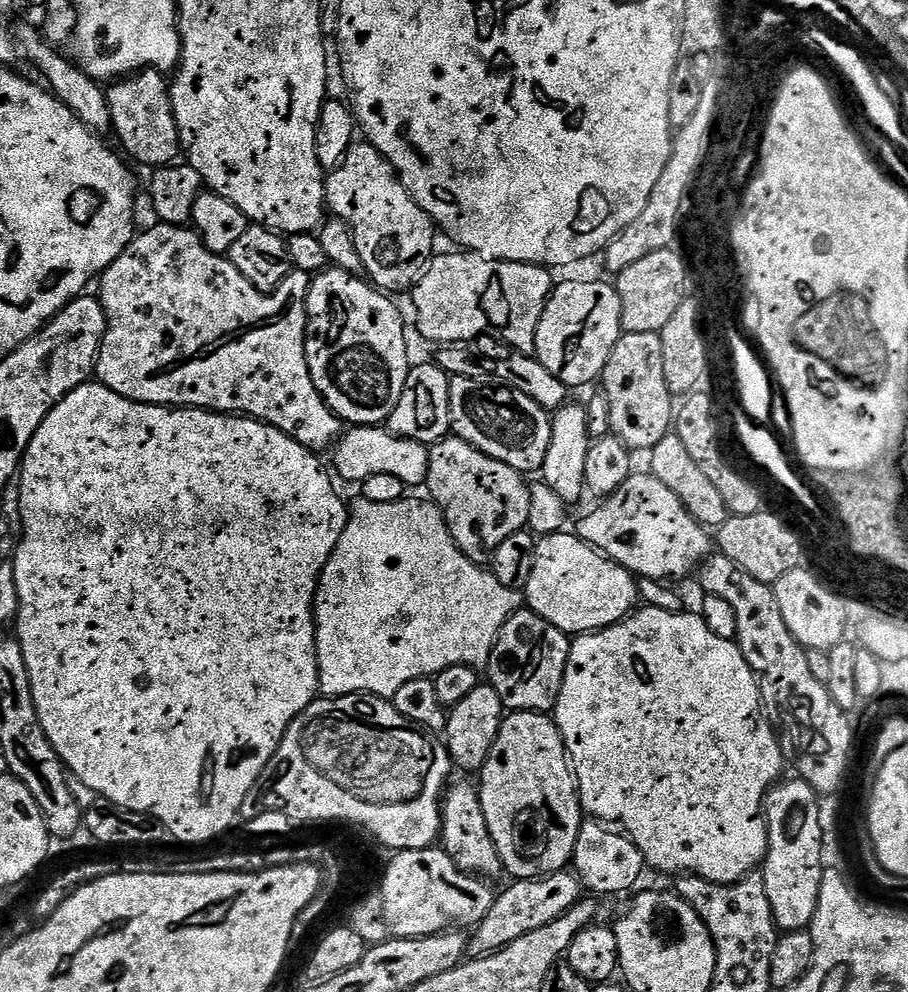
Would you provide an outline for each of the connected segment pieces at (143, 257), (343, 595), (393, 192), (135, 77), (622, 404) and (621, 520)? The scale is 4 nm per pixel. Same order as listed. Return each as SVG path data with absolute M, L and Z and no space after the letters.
M153 223L153 228L148 228L144 233L133 235L132 241L122 250L122 254L99 277L100 292L98 299L106 314L106 330L102 338L100 353L96 359L95 379L104 384L114 394L125 396L139 404L159 404L174 408L202 408L210 412L225 414L239 414L254 420L261 420L264 424L282 430L294 442L303 448L309 448L314 453L324 454L335 445L342 435L342 421L328 409L320 392L310 378L310 366L306 362L306 326L308 325L308 288L312 285L312 276L306 272L293 271L272 292L260 292L253 284L246 282L242 274L229 262L227 255L212 252L200 240L200 235L191 227L179 224Z
M357 498L356 501L351 501L350 511L348 514L348 521L346 522L346 530L342 530L342 538L338 538L338 546L334 546L334 554L330 554L330 558L326 562L326 566L322 570L320 575L320 585L316 587L316 653L318 654L318 670L320 671L320 692L325 697L331 698L333 696L358 696L361 694L367 694L370 696L383 696L390 698L394 694L398 694L398 690L401 686L406 686L406 682L410 682L414 678L422 678L423 676L429 678L435 678L439 672L446 670L450 666L466 666L467 668L474 668L477 670L487 669L490 662L490 654L494 650L496 645L496 639L500 637L500 631L502 626L510 617L513 616L522 608L522 592L519 588L511 588L510 586L502 586L502 582L498 582L498 578L487 567L475 564L470 558L466 558L466 554L462 554L462 550L458 550L458 546L454 542L454 538L450 534L450 530L446 526L446 522L442 518L440 509L432 503L431 499L423 498L424 500L411 500L411 498L405 498L398 502L370 502L363 498Z
M367 142L352 143L342 162L327 173L326 204L331 215L340 217L350 226L354 246L358 246L358 254L364 263L364 272L375 287L388 294L407 293L423 276L434 256L432 247L438 237L437 229L431 218L416 205L415 198L406 191L392 163L375 146Z
M157 68L133 72L115 81L107 89L107 94L112 119L111 131L116 132L120 139L119 147L125 153L128 151L138 163L145 164L148 170L166 168L181 159L178 122L172 109L170 80L165 73L159 72Z
M624 332L606 362L603 384L602 395L610 408L612 432L629 449L650 450L673 431L674 397L666 386L666 370L662 370L660 333Z
M633 471L613 493L603 497L598 504L600 505L589 516L581 518L578 529L580 539L637 577L677 582L676 580L690 575L691 572L693 575L713 551L714 540L709 529L699 524L690 514L690 510L682 506L682 498L678 498L678 494L674 494L674 490L669 490L663 482L658 482L658 478L651 471Z

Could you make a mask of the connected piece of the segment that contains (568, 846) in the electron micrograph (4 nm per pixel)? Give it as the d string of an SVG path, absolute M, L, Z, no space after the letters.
M512 712L505 715L498 738L490 750L490 758L486 758L478 773L478 791L482 814L486 814L486 826L490 826L494 846L498 846L504 871L509 877L538 880L541 876L553 876L569 867L574 846L578 842L582 809L568 751L564 749L564 740L551 715L542 712Z

